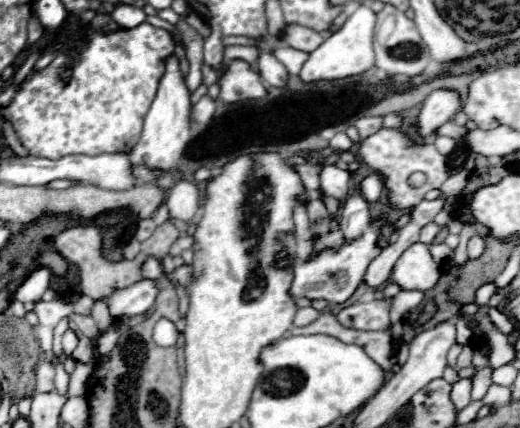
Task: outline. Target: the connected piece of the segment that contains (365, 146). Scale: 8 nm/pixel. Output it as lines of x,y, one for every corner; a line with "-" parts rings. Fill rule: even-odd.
380,129
374,135
370,135
368,139
364,139
360,143
358,149
358,157
362,163
366,163
368,167
372,167
376,173
380,173
382,177
386,177
386,187
390,193
390,205
396,209
412,209
414,205
418,205
424,195
432,189
440,189
440,185
446,181
444,179
444,167
446,167
446,159
436,151
434,145
414,145
410,141
408,135
404,135
398,129
-
414,171
422,171
426,175
426,183
420,187
412,187
408,183
410,175

